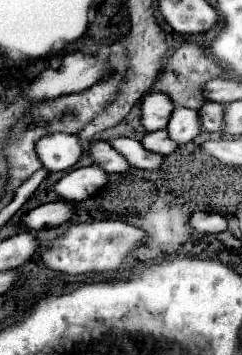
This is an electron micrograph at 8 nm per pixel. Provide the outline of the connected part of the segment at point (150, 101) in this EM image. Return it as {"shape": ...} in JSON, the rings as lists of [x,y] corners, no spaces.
{"shape":[[[150,93],[142,101],[142,125],[146,131],[166,129],[174,111],[174,101],[166,93]]]}

